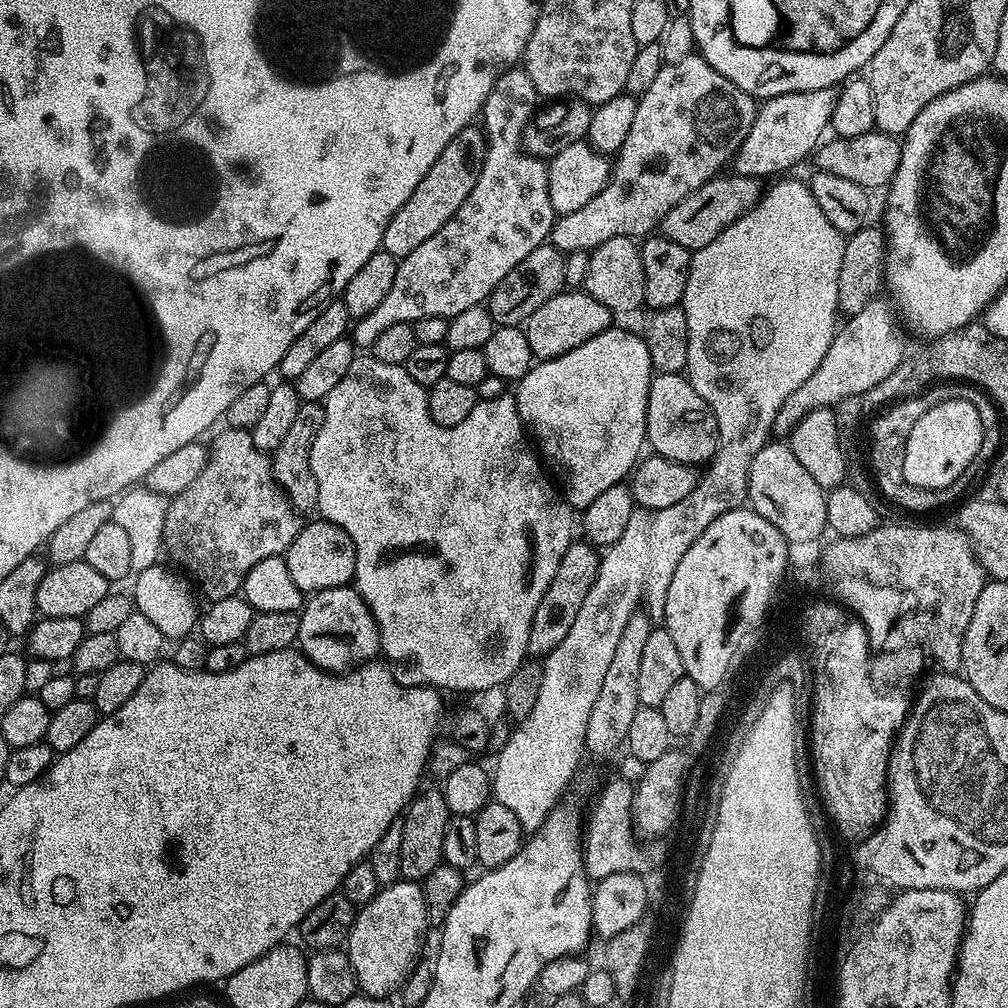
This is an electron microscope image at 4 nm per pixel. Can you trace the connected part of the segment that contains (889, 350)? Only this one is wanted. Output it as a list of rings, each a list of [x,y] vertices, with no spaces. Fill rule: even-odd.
[[[877,298],[862,306],[858,314],[847,317],[837,327],[836,337],[830,342],[830,350],[826,350],[826,358],[822,358],[818,370],[814,370],[814,374],[810,374],[810,378],[806,378],[806,382],[802,382],[802,386],[786,398],[786,402],[782,402],[772,423],[772,431],[777,437],[787,437],[792,427],[810,410],[832,408],[844,398],[862,395],[870,390],[870,386],[878,386],[886,374],[904,361],[904,336],[900,333],[897,313],[891,303],[883,304],[882,300]]]

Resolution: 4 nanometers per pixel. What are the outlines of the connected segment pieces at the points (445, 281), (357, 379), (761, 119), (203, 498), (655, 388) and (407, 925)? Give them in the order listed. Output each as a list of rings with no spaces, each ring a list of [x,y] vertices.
[[[523,67],[509,68],[494,82],[490,94],[482,109],[482,131],[484,140],[488,143],[488,153],[484,155],[482,170],[478,174],[478,182],[474,190],[470,190],[470,198],[458,206],[458,214],[434,234],[427,242],[422,242],[418,250],[410,250],[397,263],[394,274],[394,286],[390,286],[390,294],[370,314],[355,321],[350,328],[350,339],[357,349],[368,350],[374,341],[390,326],[411,324],[418,318],[434,318],[447,316],[449,318],[462,314],[462,310],[470,310],[470,306],[484,304],[488,295],[534,250],[539,244],[545,243],[551,237],[552,226],[557,214],[550,202],[548,189],[548,165],[541,157],[529,156],[522,147],[524,131],[528,121],[537,111],[538,97],[534,90],[534,82],[525,74]]]
[[[364,354],[352,363],[350,370],[346,370],[346,378],[342,378],[342,382],[338,382],[338,386],[330,390],[322,403],[322,426],[310,450],[310,470],[314,470],[314,482],[318,482],[316,507],[323,519],[346,530],[346,534],[350,534],[350,542],[354,542],[354,587],[366,602],[378,626],[381,653],[392,660],[401,660],[404,664],[412,663],[417,674],[424,679],[421,681],[425,685],[445,693],[488,692],[491,688],[499,689],[510,678],[510,674],[514,674],[514,670],[524,664],[528,656],[534,610],[538,610],[538,602],[542,602],[542,594],[546,594],[550,578],[554,578],[554,573],[558,571],[562,554],[566,554],[568,547],[574,543],[573,509],[569,508],[561,489],[553,483],[549,473],[542,467],[518,414],[515,395],[505,394],[493,400],[480,400],[464,422],[453,428],[443,428],[431,420],[428,389],[410,378],[405,365],[378,362],[370,354]]]
[[[823,88],[809,92],[782,94],[772,100],[763,101],[756,109],[754,126],[750,126],[750,134],[746,134],[746,142],[742,142],[742,146],[736,151],[735,175],[775,177],[777,174],[787,173],[784,171],[794,167],[799,160],[804,160],[807,156],[809,159],[829,131],[837,93],[836,88]]]
[[[229,427],[223,431],[217,434],[216,441],[207,449],[208,461],[198,478],[186,490],[171,497],[162,545],[166,556],[173,560],[171,563],[181,564],[176,566],[187,573],[195,587],[196,584],[200,587],[208,602],[237,595],[244,587],[246,574],[250,574],[250,566],[258,566],[262,558],[283,556],[302,527],[301,513],[292,507],[276,483],[269,453],[254,446],[251,431]]]
[[[681,373],[653,375],[648,391],[648,405],[646,406],[646,444],[655,455],[670,458],[678,464],[704,466],[715,456],[716,440],[719,437],[716,419],[710,406],[702,398],[702,394],[698,394],[698,390],[694,390],[687,375]]]
[[[397,879],[397,884],[385,883],[376,897],[357,911],[346,941],[348,961],[356,975],[357,989],[366,996],[391,997],[404,987],[408,976],[421,959],[420,947],[424,944],[424,931],[430,928],[426,914],[424,889],[417,881]]]

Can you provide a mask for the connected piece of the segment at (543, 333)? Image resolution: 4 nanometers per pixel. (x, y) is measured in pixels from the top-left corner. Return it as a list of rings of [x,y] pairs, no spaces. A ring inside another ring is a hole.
[[[565,290],[550,298],[550,302],[538,306],[538,310],[534,310],[526,325],[526,331],[533,357],[542,361],[553,360],[582,346],[590,338],[613,327],[613,324],[614,313],[602,306],[602,302],[598,302],[590,293],[583,290]]]

